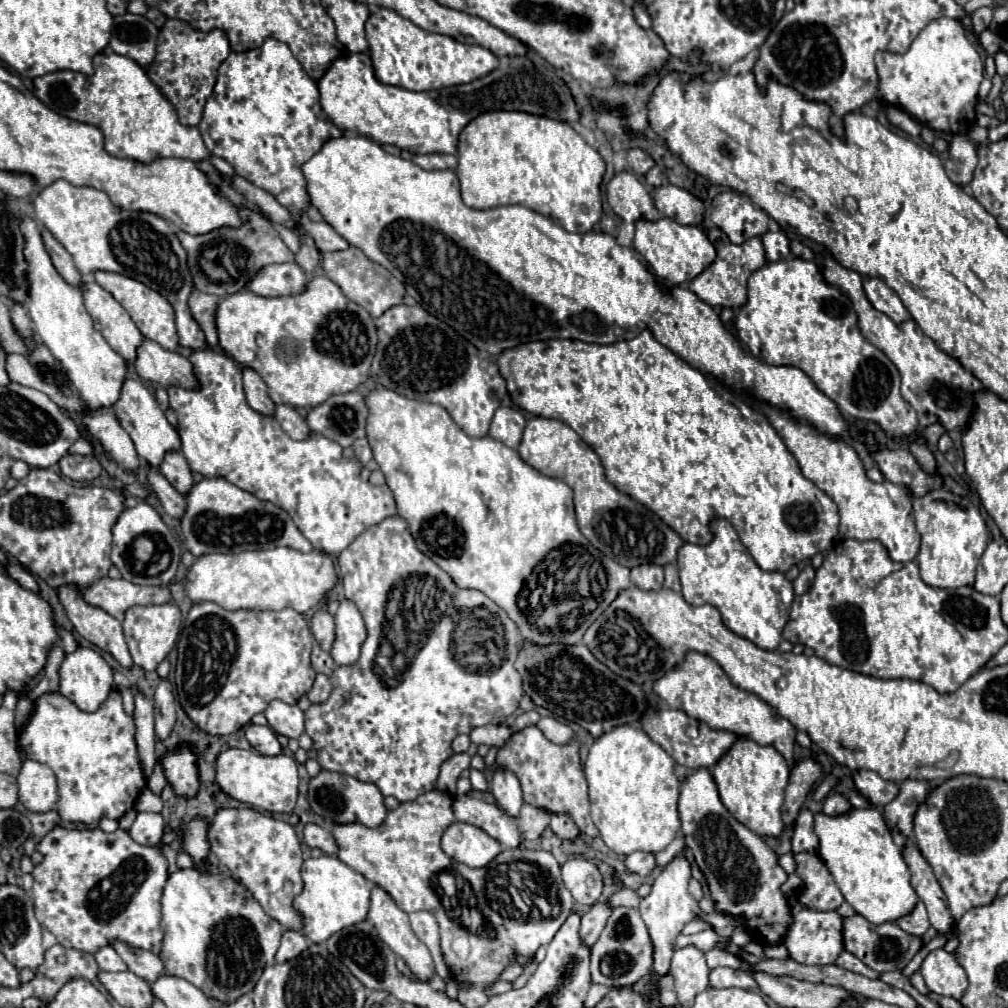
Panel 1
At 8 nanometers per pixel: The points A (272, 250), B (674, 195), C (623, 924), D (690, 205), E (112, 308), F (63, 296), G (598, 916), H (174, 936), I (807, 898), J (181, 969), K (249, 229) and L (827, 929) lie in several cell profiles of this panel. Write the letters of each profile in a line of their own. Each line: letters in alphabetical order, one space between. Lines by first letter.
A K
B D
C
E
F
G
H J
I
L

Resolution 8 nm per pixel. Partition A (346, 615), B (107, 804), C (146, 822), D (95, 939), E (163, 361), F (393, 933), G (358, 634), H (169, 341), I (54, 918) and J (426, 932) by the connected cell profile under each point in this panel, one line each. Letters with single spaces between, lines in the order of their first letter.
A G
B
C
D I
E
F
H
J

